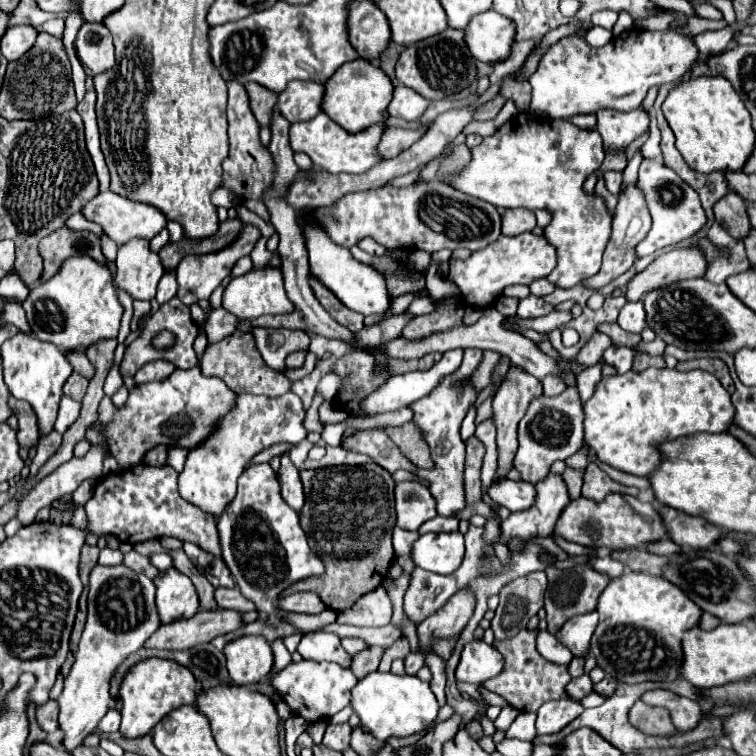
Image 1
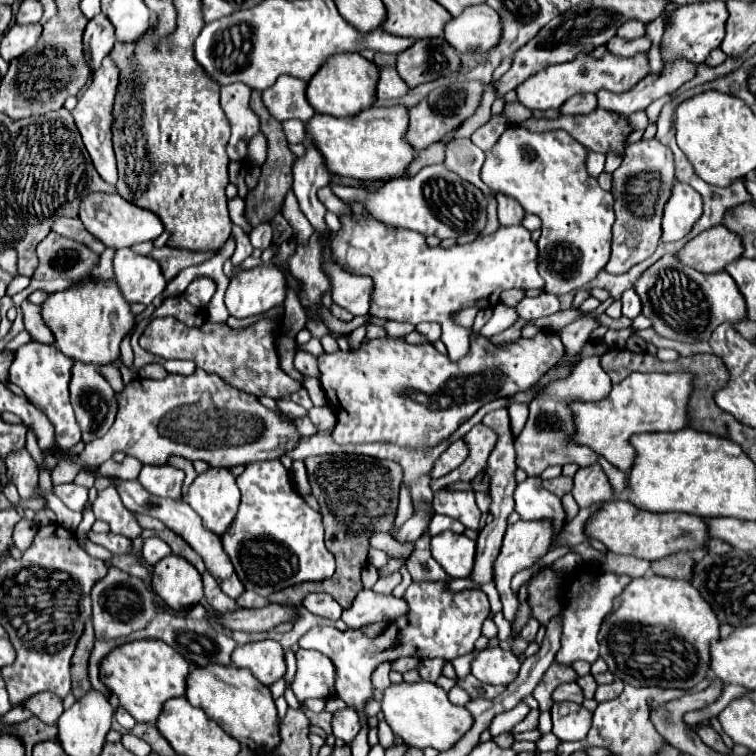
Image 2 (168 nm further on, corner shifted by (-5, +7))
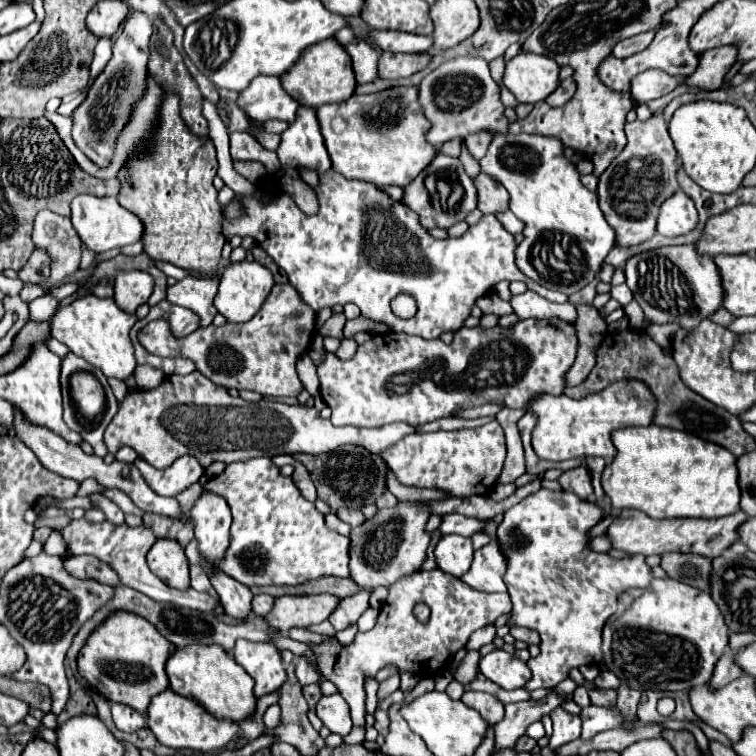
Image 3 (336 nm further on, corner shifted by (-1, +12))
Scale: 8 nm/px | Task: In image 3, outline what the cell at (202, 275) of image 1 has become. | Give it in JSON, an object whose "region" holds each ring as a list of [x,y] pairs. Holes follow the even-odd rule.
{"region":[[[185,278],[167,290],[167,300],[171,304],[193,310],[201,318],[201,326],[209,326],[217,314],[213,298],[217,294],[219,280],[215,278]]]}

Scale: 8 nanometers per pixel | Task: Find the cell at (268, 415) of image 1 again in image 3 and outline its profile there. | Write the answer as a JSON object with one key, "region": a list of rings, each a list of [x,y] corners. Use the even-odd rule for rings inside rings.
{"region":[[[203,490],[191,508],[191,518],[195,522],[195,538],[203,560],[207,564],[215,564],[225,556],[225,548],[229,546],[231,512],[227,500]]]}

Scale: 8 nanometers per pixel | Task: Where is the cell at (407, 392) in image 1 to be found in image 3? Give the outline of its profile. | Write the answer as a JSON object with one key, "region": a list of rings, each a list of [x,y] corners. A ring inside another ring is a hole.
{"region":[[[333,170],[329,174],[321,174],[319,178],[321,184],[315,192],[321,208],[315,216],[303,216],[295,202],[285,192],[279,192],[277,200],[271,204],[261,204],[255,198],[245,198],[245,214],[237,220],[223,220],[223,234],[227,238],[235,234],[255,238],[257,244],[287,272],[289,284],[299,292],[301,300],[315,312],[335,304],[343,306],[345,302],[353,302],[359,306],[361,316],[371,318],[375,322],[385,322],[393,332],[415,334],[421,338],[439,338],[443,332],[457,332],[459,328],[463,328],[465,320],[471,316],[475,300],[491,292],[501,280],[521,280],[527,284],[529,290],[553,302],[567,300],[565,294],[537,284],[517,268],[515,236],[509,234],[495,216],[483,216],[479,224],[471,226],[459,238],[437,240],[429,236],[425,228],[421,228],[413,210],[405,208],[401,202],[387,198],[377,186],[361,180],[349,180]],[[399,294],[409,294],[415,298],[415,316],[403,320],[391,312],[389,304]]]}

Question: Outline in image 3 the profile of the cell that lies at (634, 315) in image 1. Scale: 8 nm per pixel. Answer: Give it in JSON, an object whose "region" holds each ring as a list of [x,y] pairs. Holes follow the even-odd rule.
{"region":[[[627,284],[613,286],[613,288],[611,288],[611,296],[613,296],[621,306],[627,306],[627,304],[633,300],[633,294],[631,294],[631,290],[629,290]]]}

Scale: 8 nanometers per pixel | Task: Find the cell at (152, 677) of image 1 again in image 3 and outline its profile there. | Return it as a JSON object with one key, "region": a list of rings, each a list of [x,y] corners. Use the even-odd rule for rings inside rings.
{"region":[[[115,612],[89,636],[87,644],[79,652],[77,666],[79,674],[91,684],[93,690],[105,694],[111,702],[121,702],[137,712],[145,712],[151,698],[169,688],[169,680],[165,674],[165,664],[169,656],[171,656],[171,644],[153,628],[153,624],[141,620],[139,616],[131,616],[129,612]]]}

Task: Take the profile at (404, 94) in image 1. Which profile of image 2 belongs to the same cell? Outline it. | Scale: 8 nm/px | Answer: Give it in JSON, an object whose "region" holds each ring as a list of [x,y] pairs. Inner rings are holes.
{"region":[[[377,67],[377,69],[379,69],[379,81],[377,81],[379,99],[395,99],[407,93],[409,87],[401,81],[401,77],[393,67]]]}

